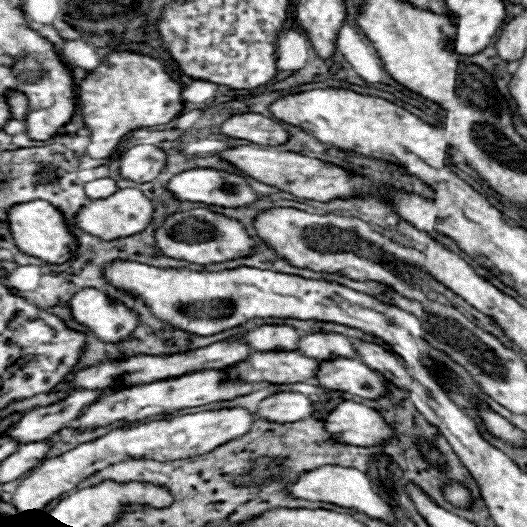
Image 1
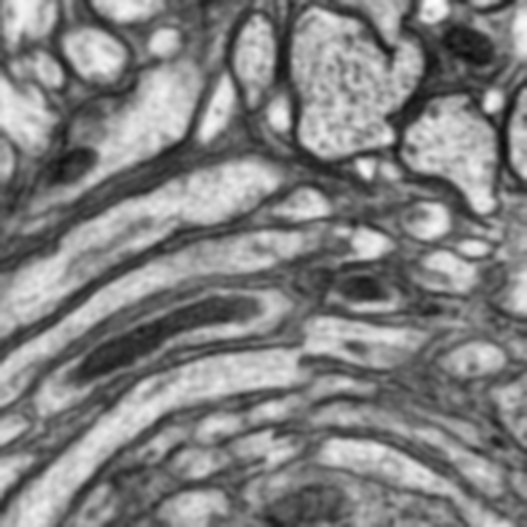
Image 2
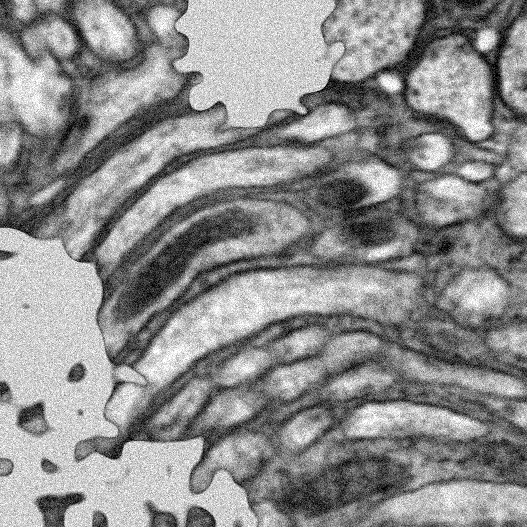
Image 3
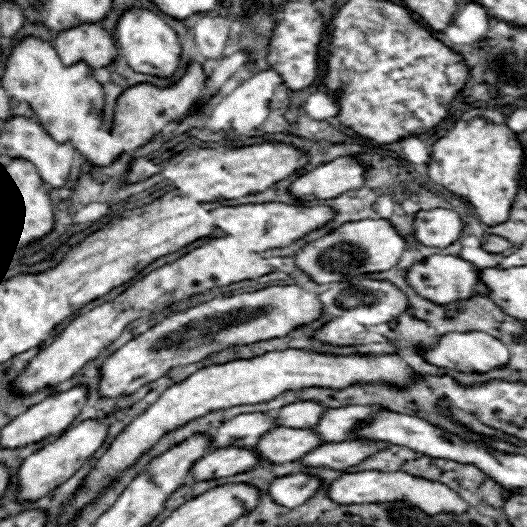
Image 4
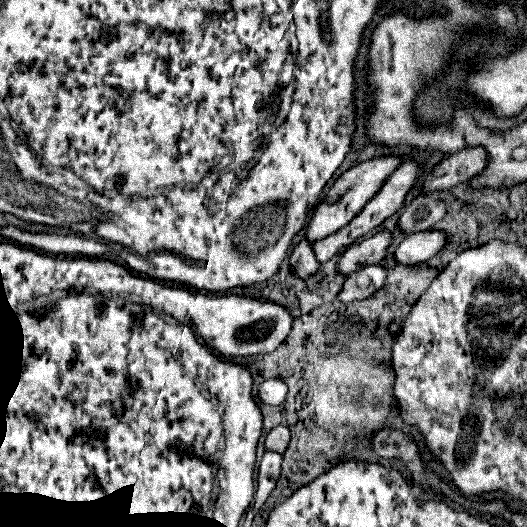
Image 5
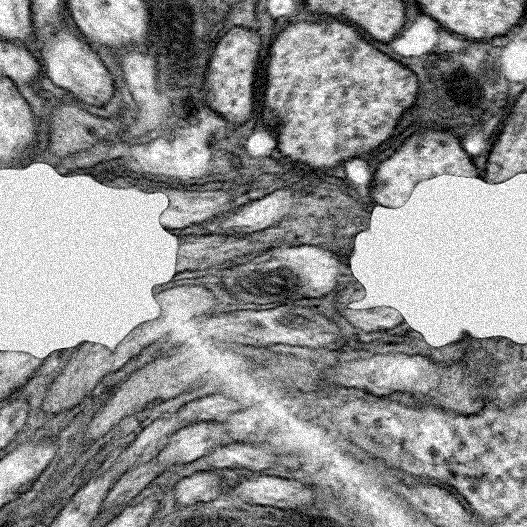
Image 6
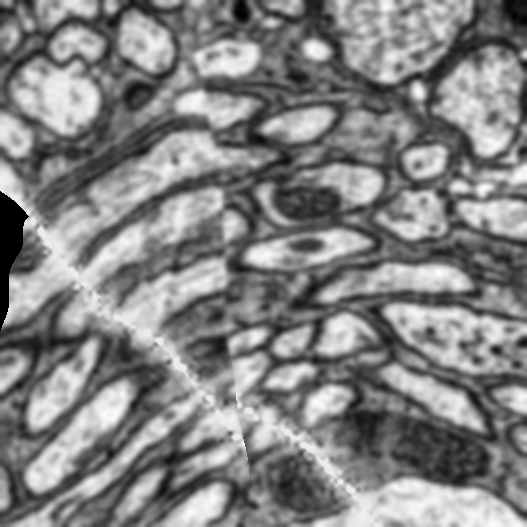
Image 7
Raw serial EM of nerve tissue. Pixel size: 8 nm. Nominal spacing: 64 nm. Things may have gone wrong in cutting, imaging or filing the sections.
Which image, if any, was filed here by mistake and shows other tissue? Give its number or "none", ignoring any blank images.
5

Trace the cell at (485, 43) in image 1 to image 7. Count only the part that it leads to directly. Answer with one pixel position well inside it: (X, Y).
(145, 44)

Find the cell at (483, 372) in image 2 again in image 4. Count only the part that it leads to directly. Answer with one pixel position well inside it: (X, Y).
(478, 353)

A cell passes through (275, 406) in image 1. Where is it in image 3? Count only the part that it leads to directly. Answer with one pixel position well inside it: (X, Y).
(306, 428)

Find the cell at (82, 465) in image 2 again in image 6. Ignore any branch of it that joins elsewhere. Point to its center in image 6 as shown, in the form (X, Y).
(169, 378)

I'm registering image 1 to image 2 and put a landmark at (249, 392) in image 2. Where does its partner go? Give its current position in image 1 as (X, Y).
(307, 319)

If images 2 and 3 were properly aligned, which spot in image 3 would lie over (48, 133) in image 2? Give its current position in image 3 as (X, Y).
(56, 103)

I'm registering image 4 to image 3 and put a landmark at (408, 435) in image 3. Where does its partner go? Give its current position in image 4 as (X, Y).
(398, 507)

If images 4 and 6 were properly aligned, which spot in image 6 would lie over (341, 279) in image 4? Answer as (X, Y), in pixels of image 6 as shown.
(282, 302)

